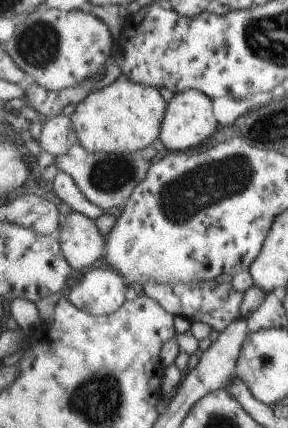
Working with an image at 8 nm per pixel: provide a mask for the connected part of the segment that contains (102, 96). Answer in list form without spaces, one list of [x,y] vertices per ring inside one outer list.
[[[120,73],[111,84],[86,96],[84,101],[79,102],[70,117],[77,129],[80,143],[89,152],[105,154],[144,152],[146,149],[151,149],[150,145],[161,137],[162,122],[165,120],[168,104],[169,102],[162,97],[158,88],[132,81]]]

